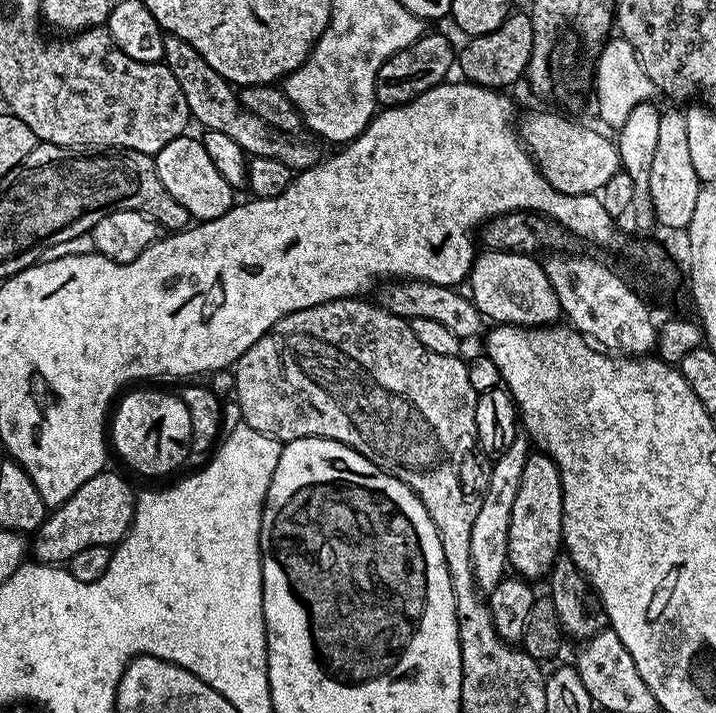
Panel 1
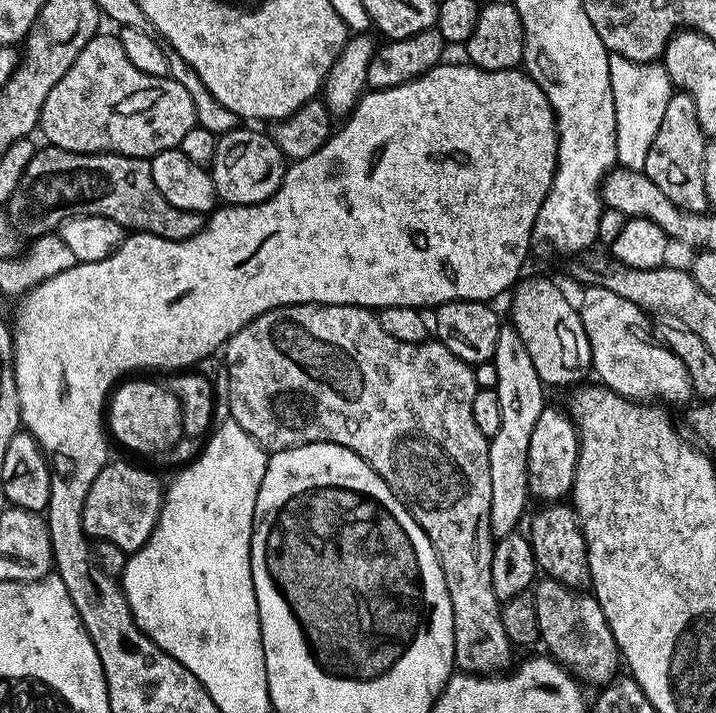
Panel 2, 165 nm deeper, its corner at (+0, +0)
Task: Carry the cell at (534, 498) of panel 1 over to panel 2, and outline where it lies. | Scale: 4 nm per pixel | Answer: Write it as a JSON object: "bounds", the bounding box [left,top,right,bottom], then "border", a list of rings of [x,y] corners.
{"bounds":[526,406,580,502],"border":[[[546,406],[542,414],[538,414],[538,422],[534,422],[534,430],[530,434],[530,450],[526,458],[526,470],[528,471],[529,497],[540,499],[540,502],[560,502],[572,491],[576,463],[580,453],[580,436],[576,433],[576,424],[571,415],[563,407],[552,408]]]}

